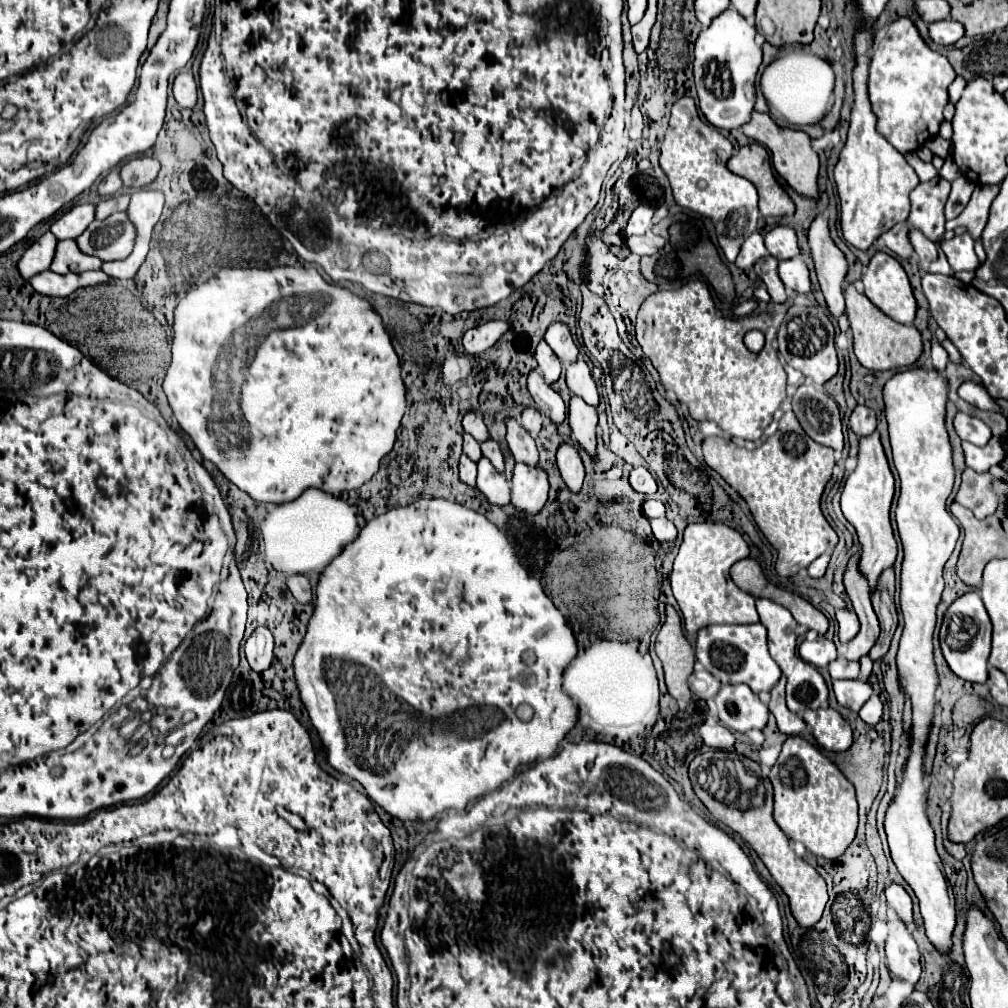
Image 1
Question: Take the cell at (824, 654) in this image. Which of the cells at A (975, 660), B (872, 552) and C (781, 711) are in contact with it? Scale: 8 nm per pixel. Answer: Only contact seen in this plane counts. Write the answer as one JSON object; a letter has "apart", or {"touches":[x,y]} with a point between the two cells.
{"A":"apart","B":"apart","C":"apart"}

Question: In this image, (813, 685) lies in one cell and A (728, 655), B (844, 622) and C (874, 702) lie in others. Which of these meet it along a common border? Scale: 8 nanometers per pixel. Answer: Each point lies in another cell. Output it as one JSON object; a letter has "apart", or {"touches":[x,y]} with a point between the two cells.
{"A":{"touches":[768,650]},"B":"apart","C":"apart"}

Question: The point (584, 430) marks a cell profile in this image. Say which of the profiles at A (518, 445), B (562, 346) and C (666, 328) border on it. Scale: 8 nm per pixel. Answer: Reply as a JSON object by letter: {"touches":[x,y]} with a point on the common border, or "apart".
{"A":"apart","B":"apart","C":"apart"}

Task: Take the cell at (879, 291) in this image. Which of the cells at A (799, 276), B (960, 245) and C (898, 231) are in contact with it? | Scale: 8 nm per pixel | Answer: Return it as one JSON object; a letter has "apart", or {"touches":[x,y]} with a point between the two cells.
{"A":"apart","B":"apart","C":{"touches":[892,254]}}

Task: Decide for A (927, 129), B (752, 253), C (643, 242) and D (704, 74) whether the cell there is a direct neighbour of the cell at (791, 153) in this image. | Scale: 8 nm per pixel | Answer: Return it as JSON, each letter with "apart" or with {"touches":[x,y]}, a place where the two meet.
{"A":"apart","B":"apart","C":"apart","D":{"touches":[748,119]}}

